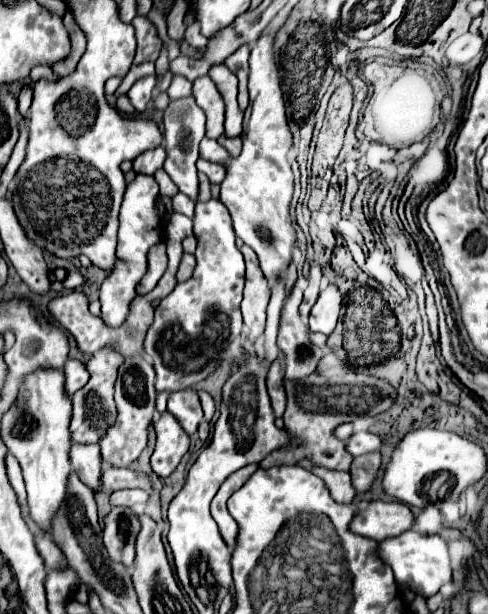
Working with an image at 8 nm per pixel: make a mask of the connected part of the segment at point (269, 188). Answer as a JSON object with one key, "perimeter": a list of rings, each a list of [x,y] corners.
{"perimeter":[[[263,32],[251,48],[248,78],[248,108],[251,108],[251,118],[247,124],[247,132],[243,134],[241,154],[233,158],[217,140],[201,140],[201,158],[219,162],[225,168],[219,200],[231,212],[233,230],[237,238],[241,238],[249,248],[255,250],[261,270],[271,286],[285,276],[285,270],[293,260],[293,250],[297,248],[297,234],[289,218],[295,180],[287,162],[287,152],[293,146],[293,138],[285,118],[285,102],[273,44],[275,38],[269,32]]]}

